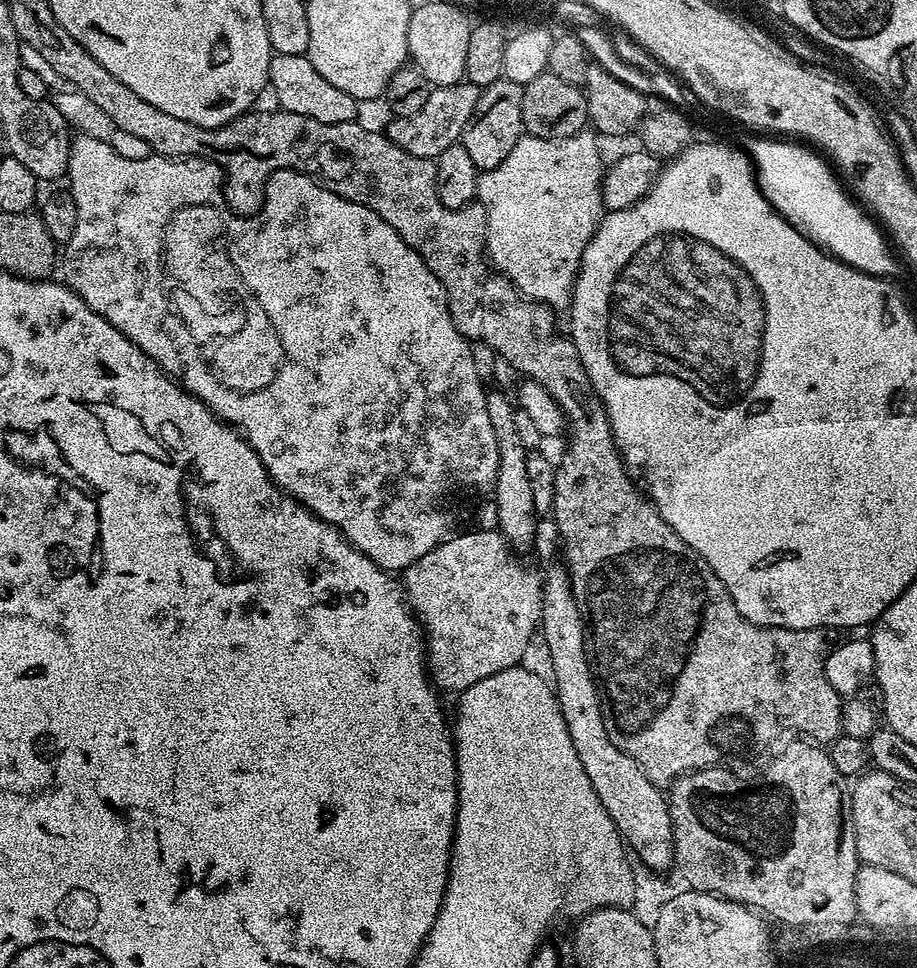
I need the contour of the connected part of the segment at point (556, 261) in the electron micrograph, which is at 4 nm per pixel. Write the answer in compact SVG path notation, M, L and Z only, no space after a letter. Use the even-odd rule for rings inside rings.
M581 130L568 136L565 140L543 140L537 136L527 134L521 135L520 141L506 154L506 158L498 166L480 172L480 181L476 191L478 202L486 210L486 234L488 243L486 245L486 256L491 267L499 275L504 276L516 287L527 299L534 300L538 304L546 304L553 310L567 309L572 299L572 284L576 281L576 271L580 269L580 259L586 250L586 246L592 241L592 236L600 225L602 217L605 215L604 199L596 198L600 193L600 186L606 171L606 160L600 157L600 148L596 145L598 136L595 131Z

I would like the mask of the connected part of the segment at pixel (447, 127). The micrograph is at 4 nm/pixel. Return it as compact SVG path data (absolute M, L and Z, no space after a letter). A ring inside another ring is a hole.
M467 80L446 87L433 87L422 109L412 116L393 117L386 129L386 135L407 153L434 160L441 152L461 139L474 107L478 104L481 91L479 86Z

